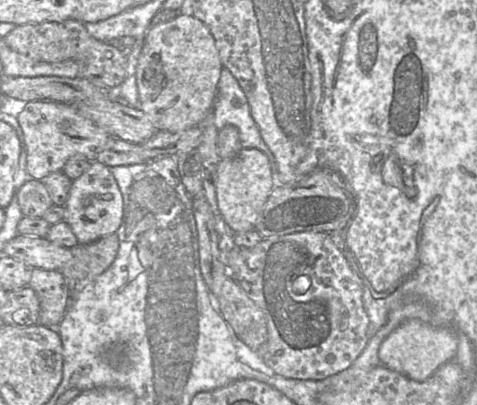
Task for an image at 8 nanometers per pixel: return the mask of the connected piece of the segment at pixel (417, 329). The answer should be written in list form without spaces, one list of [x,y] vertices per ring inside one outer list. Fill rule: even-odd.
[[[419,319],[400,323],[381,343],[378,357],[384,366],[415,381],[428,379],[442,364],[453,360],[458,338],[450,326],[433,326]]]

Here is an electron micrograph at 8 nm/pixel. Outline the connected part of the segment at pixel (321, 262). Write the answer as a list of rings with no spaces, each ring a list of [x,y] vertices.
[[[296,232],[263,238],[250,248],[235,245],[224,254],[224,264],[229,275],[265,314],[267,339],[256,353],[277,375],[323,380],[347,369],[366,347],[369,318],[363,305],[362,285],[329,233]]]

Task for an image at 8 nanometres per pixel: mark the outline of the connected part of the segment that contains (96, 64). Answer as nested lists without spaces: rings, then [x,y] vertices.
[[[77,20],[17,25],[3,40],[12,50],[34,61],[76,61],[79,65],[78,78],[85,78],[101,89],[117,89],[126,78],[127,57],[115,46],[92,37],[85,25]]]

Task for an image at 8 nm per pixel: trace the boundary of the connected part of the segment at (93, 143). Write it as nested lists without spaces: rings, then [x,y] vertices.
[[[55,101],[27,102],[17,116],[24,134],[27,152],[27,171],[31,179],[44,180],[53,172],[63,171],[65,163],[72,156],[84,155],[90,162],[95,161],[113,138],[102,128],[80,115],[71,104]]]

